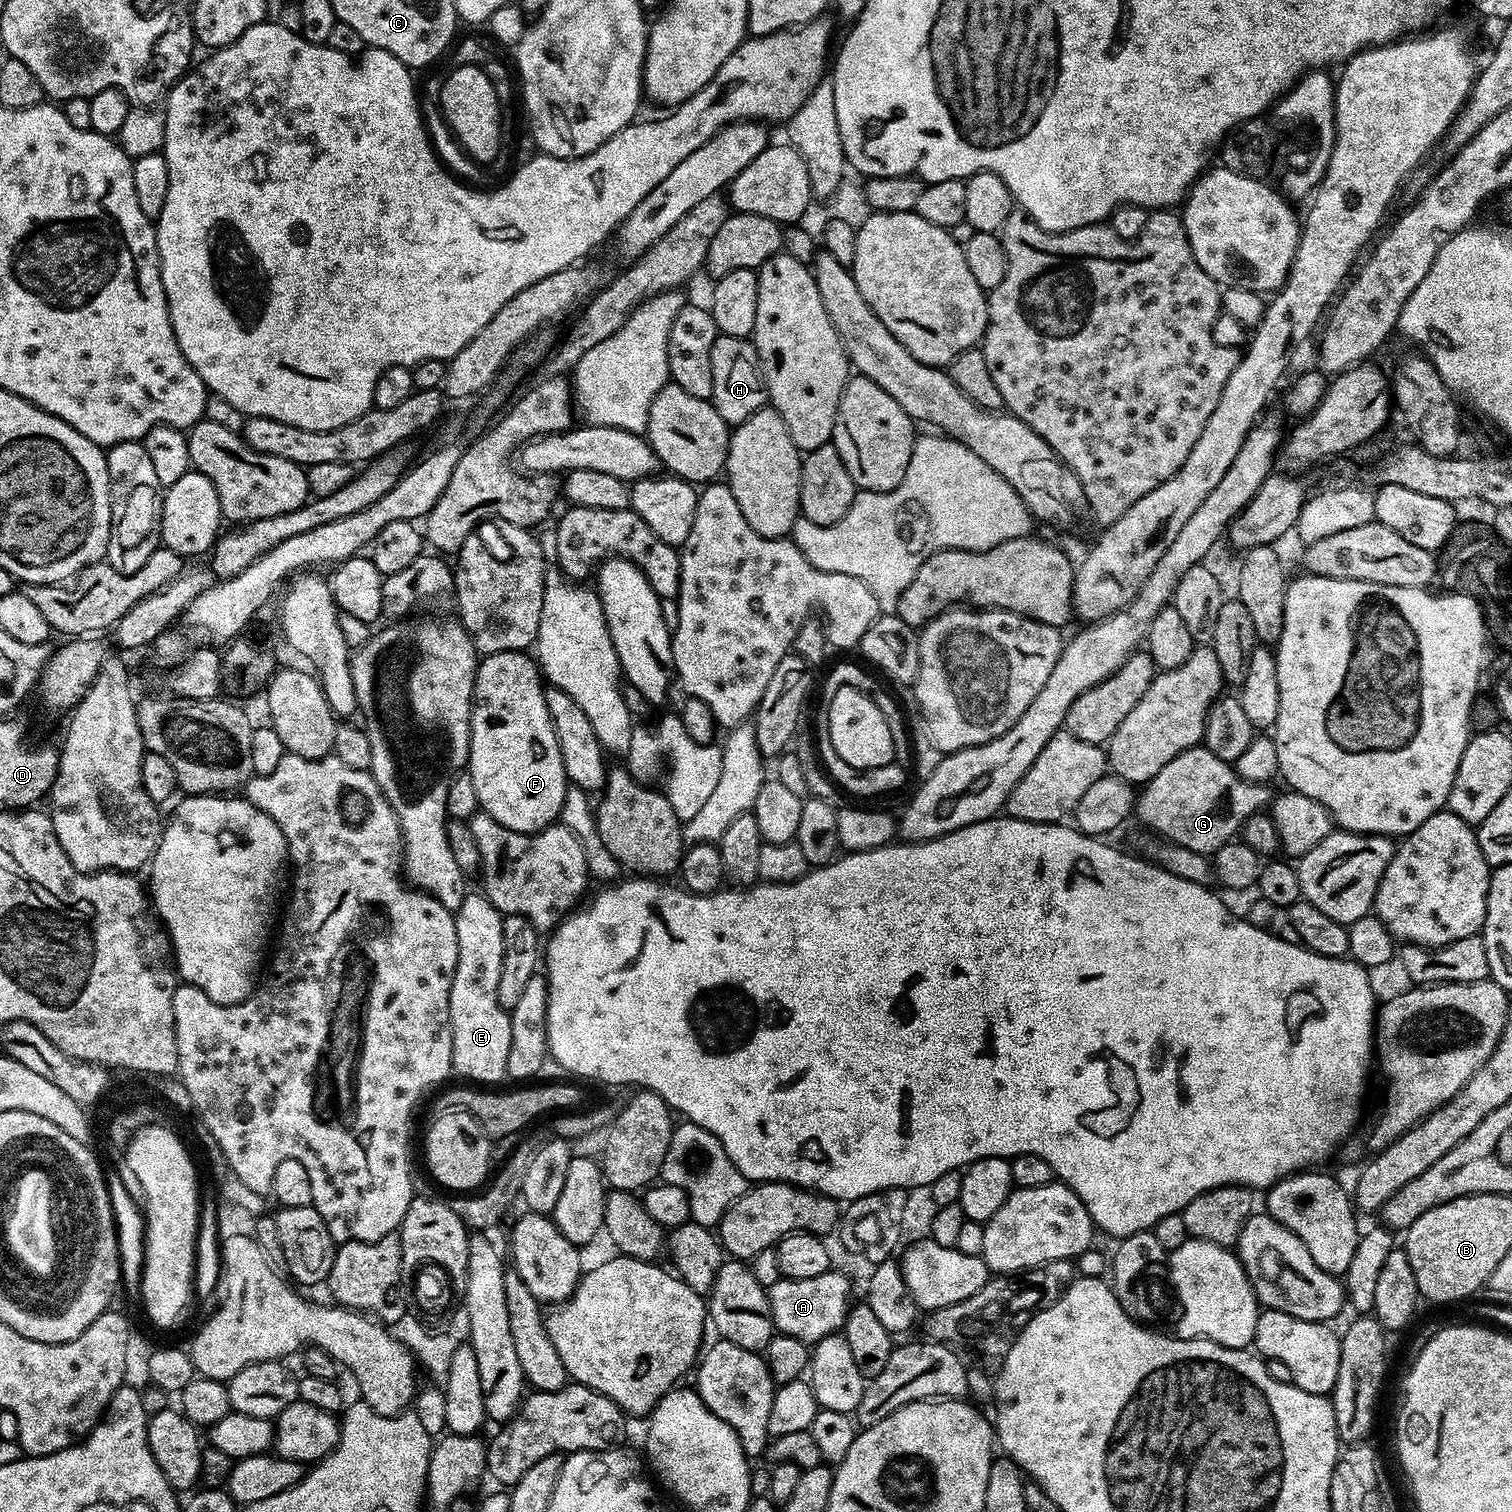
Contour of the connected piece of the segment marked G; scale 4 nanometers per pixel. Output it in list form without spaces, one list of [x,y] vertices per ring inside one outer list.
[[[1197,746],[1170,758],[1139,789],[1134,816],[1148,827],[1145,829],[1149,833],[1173,840],[1178,846],[1186,846],[1186,850],[1214,854],[1256,812],[1264,812],[1269,807],[1268,791],[1269,785],[1246,782],[1229,761],[1210,754],[1206,747]]]

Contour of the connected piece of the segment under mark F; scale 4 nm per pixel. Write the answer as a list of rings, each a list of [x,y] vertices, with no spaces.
[[[523,651],[493,652],[479,661],[474,681],[476,705],[470,711],[472,733],[466,772],[472,775],[472,788],[476,791],[477,802],[481,804],[479,807],[512,831],[533,833],[557,823],[570,787],[546,706],[545,691],[546,684],[537,661]]]

